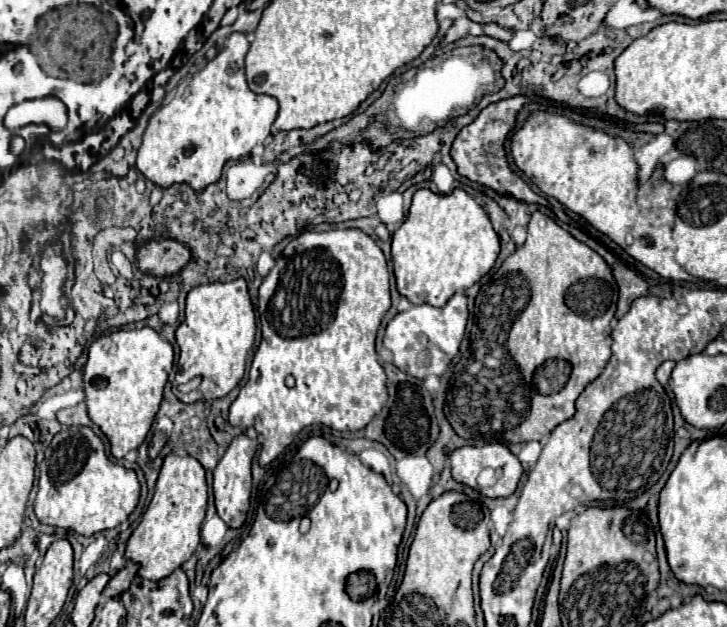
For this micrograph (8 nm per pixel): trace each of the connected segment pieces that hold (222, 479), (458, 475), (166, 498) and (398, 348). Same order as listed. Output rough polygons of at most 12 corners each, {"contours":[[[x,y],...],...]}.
{"contours":[[[236,436],[214,470],[220,518],[246,520],[258,442]],[[464,446],[450,456],[452,476],[478,488],[484,468],[496,484],[480,490],[490,498],[510,496],[522,476],[508,446]],[[168,454],[126,544],[140,578],[194,554],[206,516],[202,464]],[[466,294],[396,314],[384,346],[402,372],[440,378],[468,322]]]}

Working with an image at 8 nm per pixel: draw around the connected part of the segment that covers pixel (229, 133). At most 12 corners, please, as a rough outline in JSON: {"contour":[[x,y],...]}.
{"contour":[[228,36],[150,118],[136,168],[202,192],[270,136]]}

